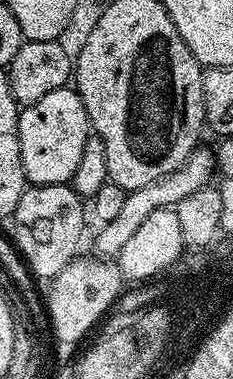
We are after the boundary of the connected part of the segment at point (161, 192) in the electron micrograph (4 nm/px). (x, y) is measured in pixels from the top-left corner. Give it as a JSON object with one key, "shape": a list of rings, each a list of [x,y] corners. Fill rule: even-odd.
{"shape":[[[197,149],[174,173],[170,173],[142,189],[127,192],[122,201],[122,209],[118,212],[118,217],[114,217],[114,221],[103,224],[99,228],[101,231],[96,235],[95,254],[100,257],[119,255],[122,245],[126,245],[126,241],[130,241],[130,237],[137,231],[138,225],[142,225],[142,221],[146,221],[146,217],[150,213],[154,213],[154,209],[159,207],[175,208],[176,203],[182,201],[182,197],[187,197],[190,193],[195,193],[197,189],[209,186],[213,182],[212,175],[214,176],[213,152]]]}

